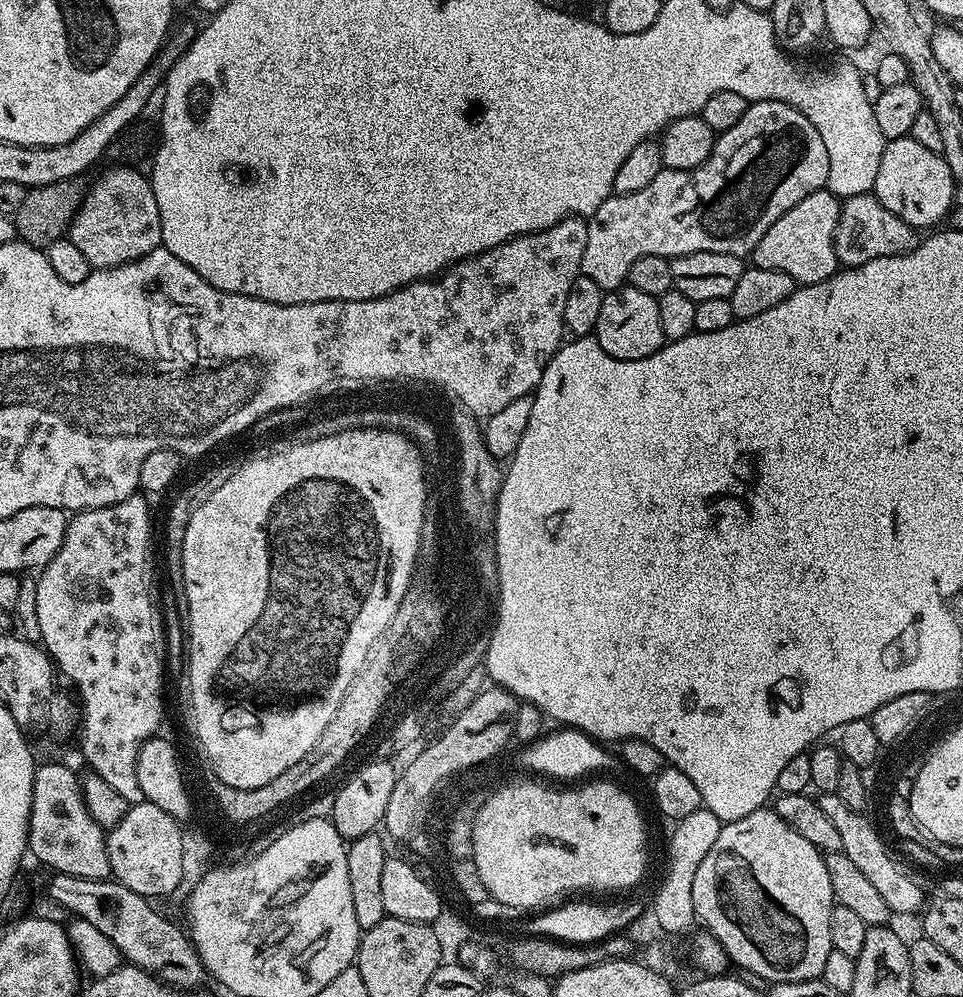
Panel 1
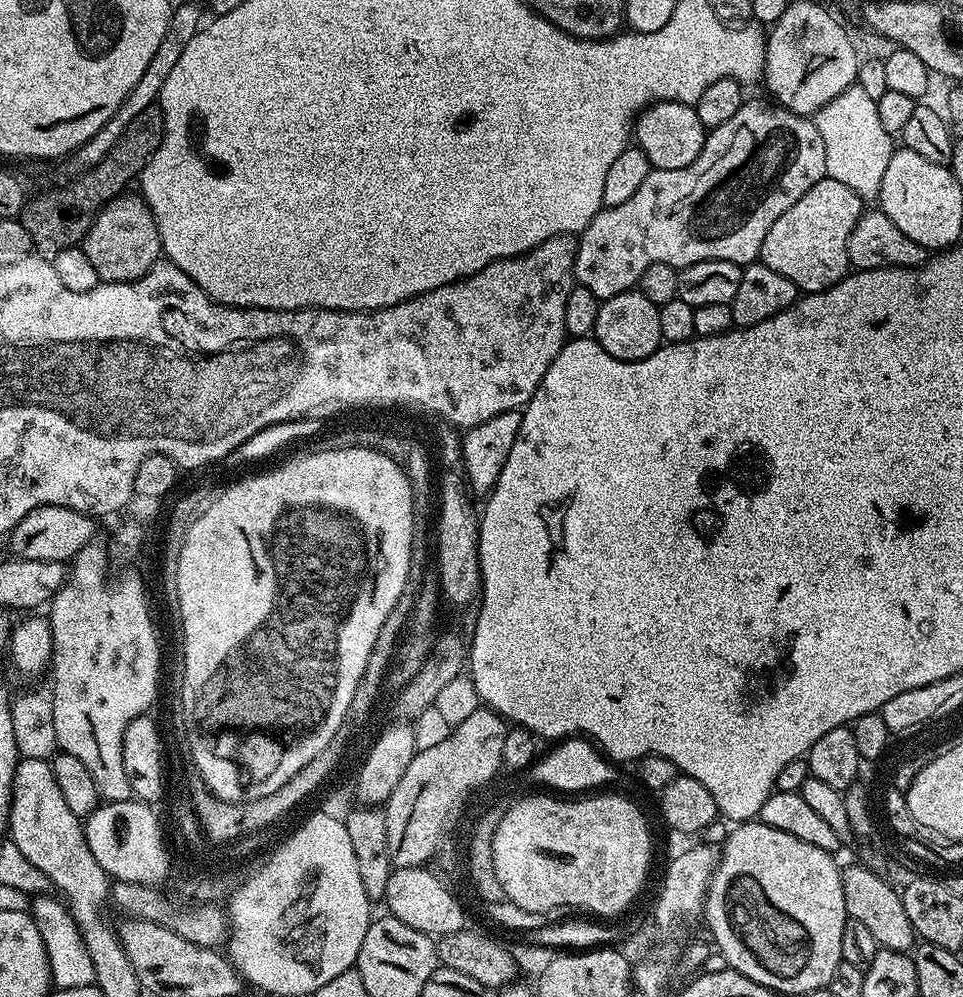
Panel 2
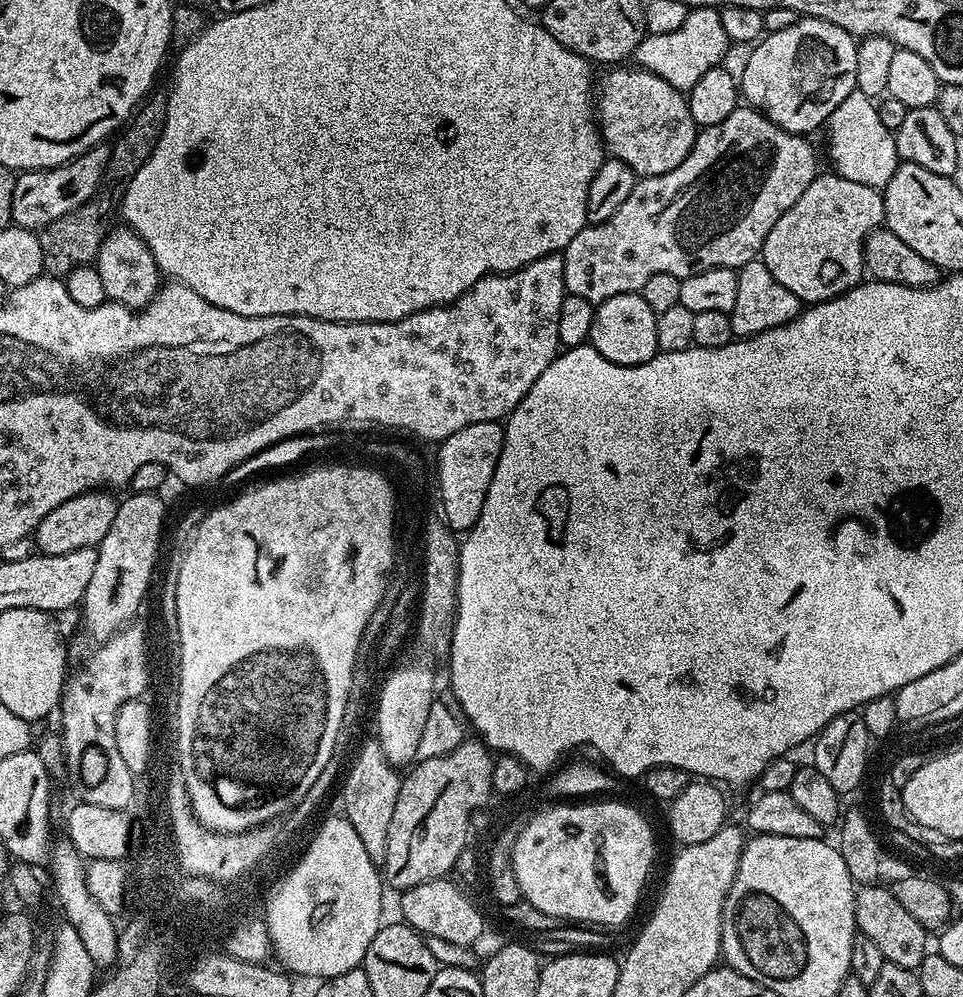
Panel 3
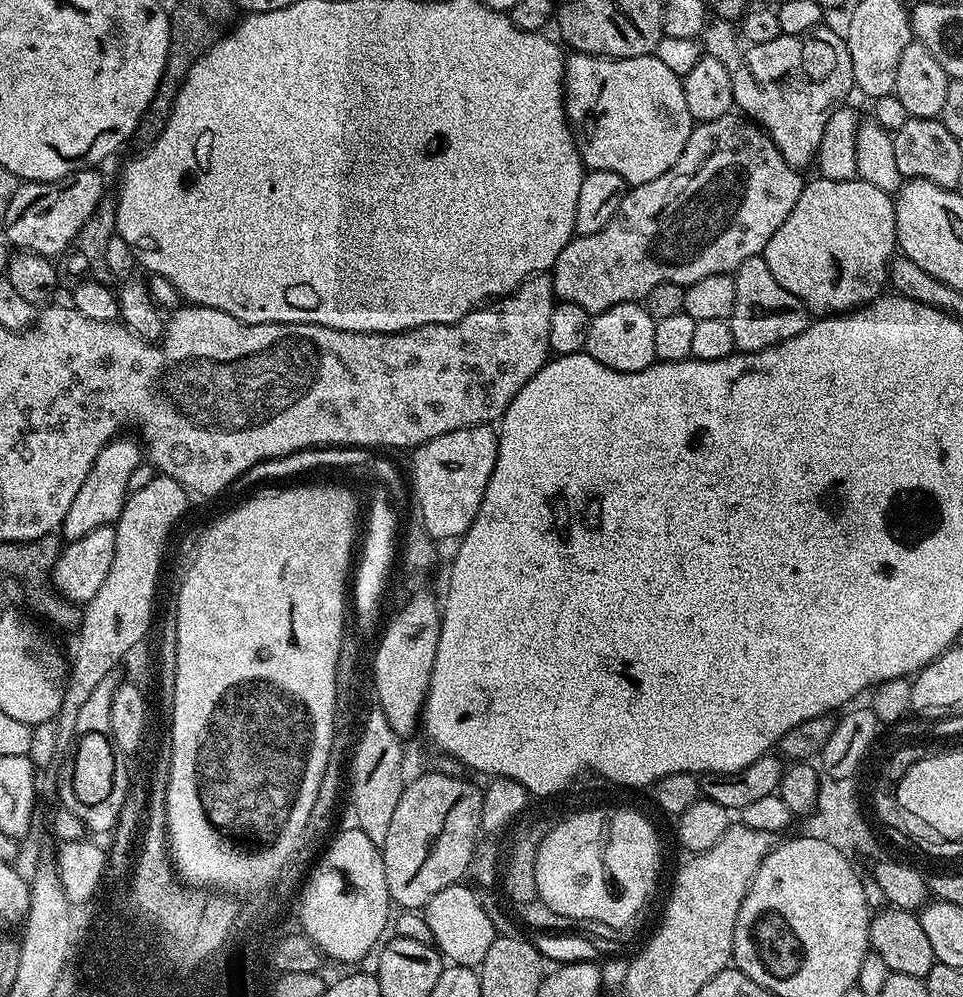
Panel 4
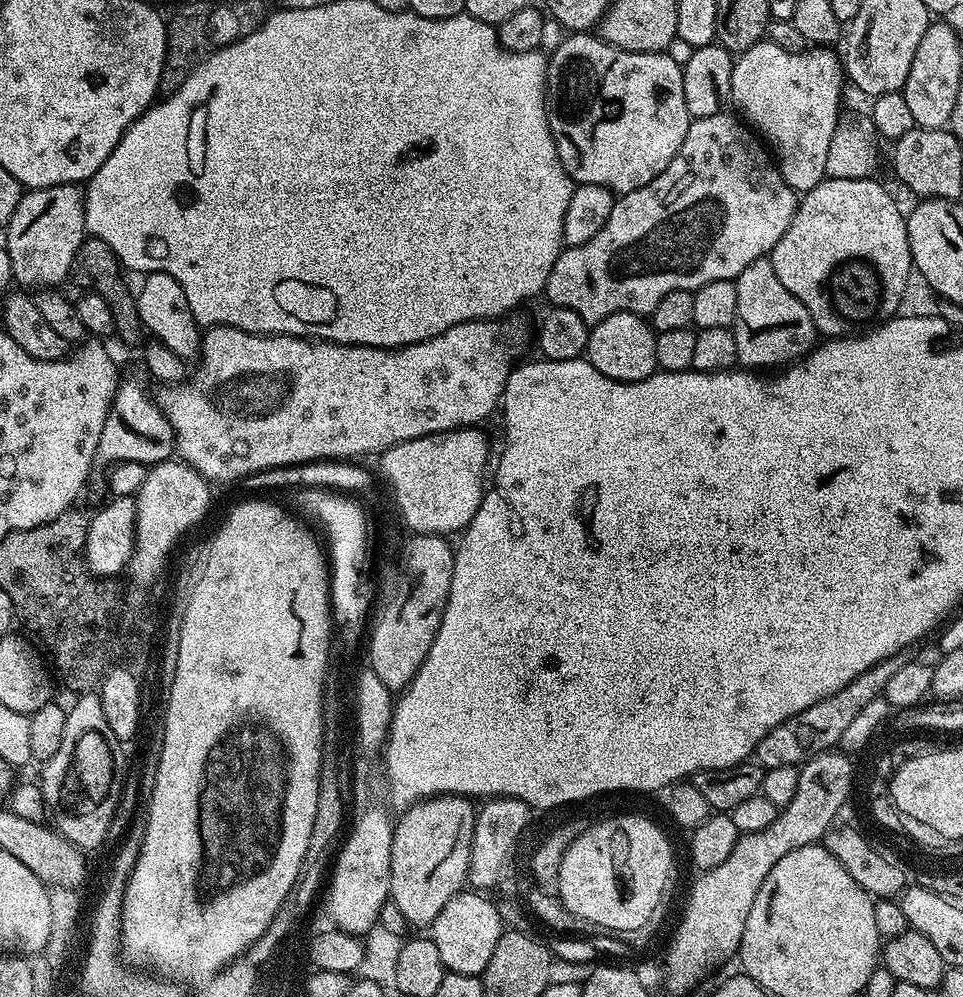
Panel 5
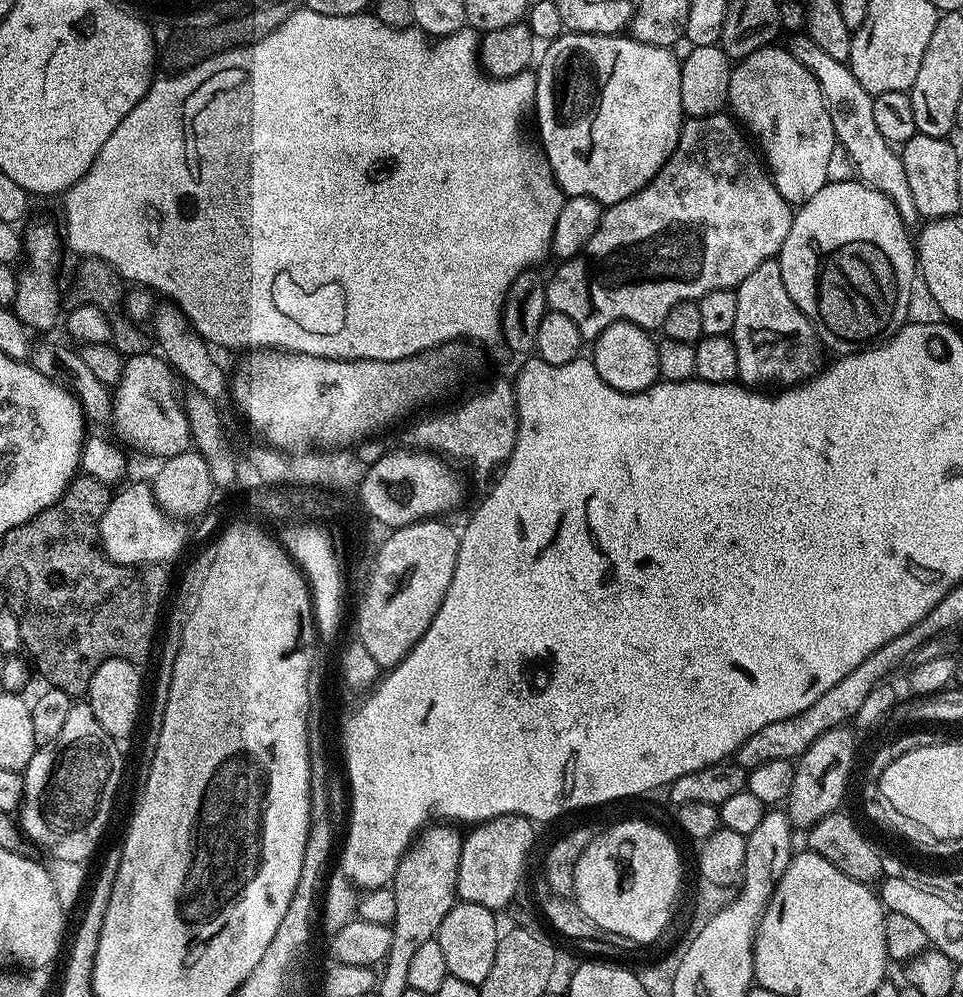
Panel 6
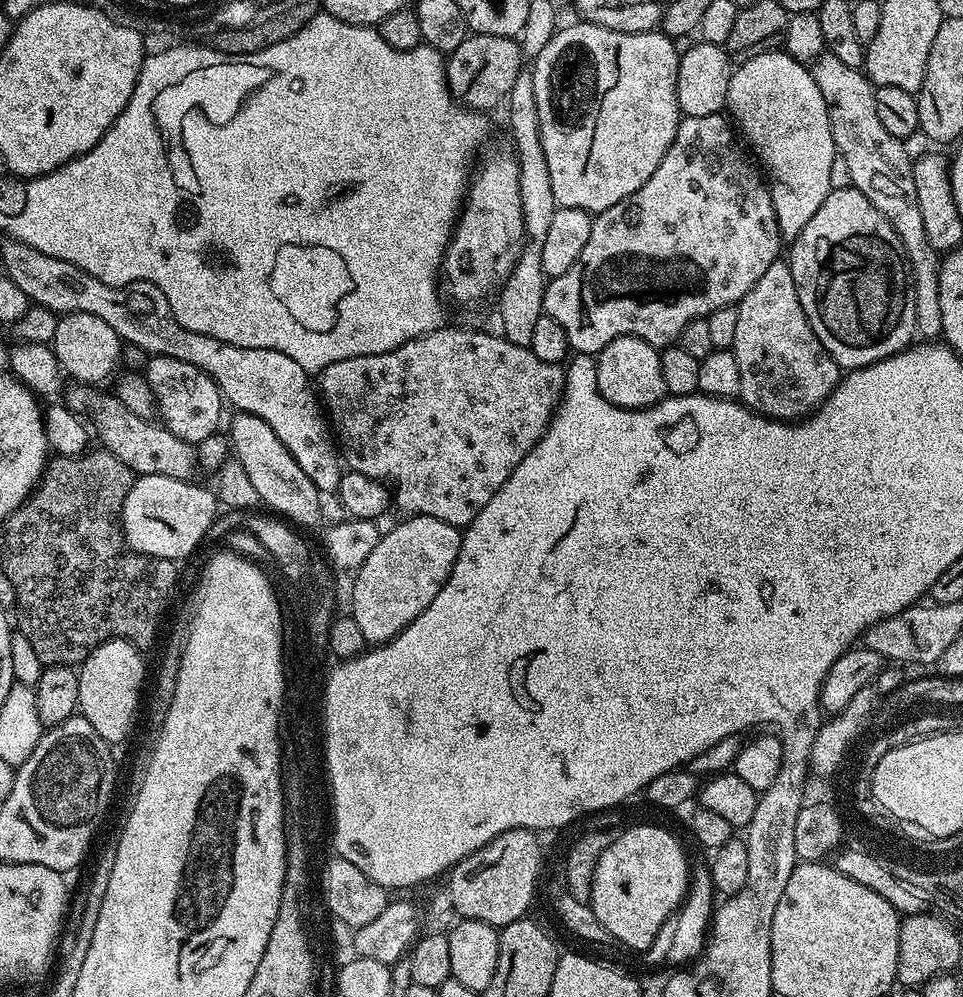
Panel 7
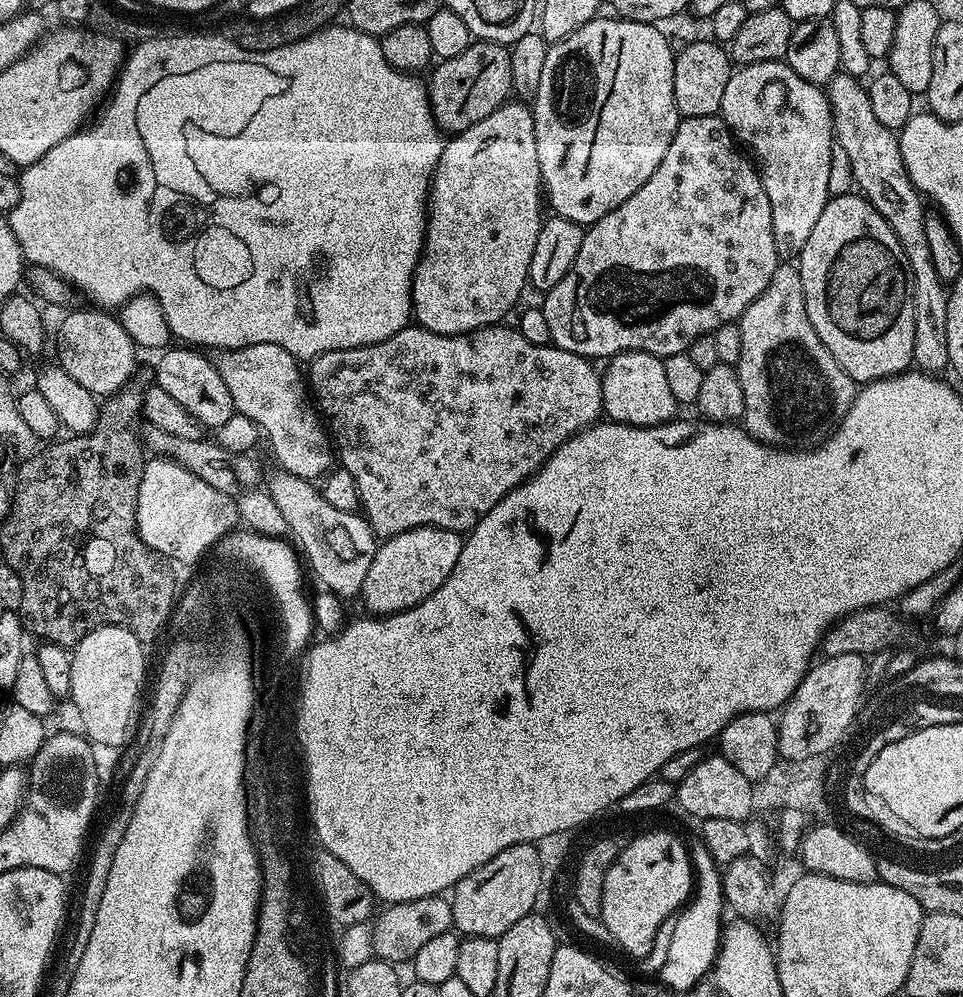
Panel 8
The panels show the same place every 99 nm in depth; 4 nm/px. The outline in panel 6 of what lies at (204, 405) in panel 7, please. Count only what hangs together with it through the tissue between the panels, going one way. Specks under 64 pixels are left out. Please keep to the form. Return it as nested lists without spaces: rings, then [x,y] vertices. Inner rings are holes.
[[[149,350],[146,354],[127,357],[124,362],[124,373],[119,384],[115,385],[112,396],[110,420],[112,424],[116,423],[117,434],[134,447],[141,448],[152,456],[160,456],[159,458],[177,456],[189,451],[192,443],[191,430],[187,422],[187,414],[184,412],[181,393],[176,393],[176,383],[178,377],[163,355],[155,356],[155,351]]]

